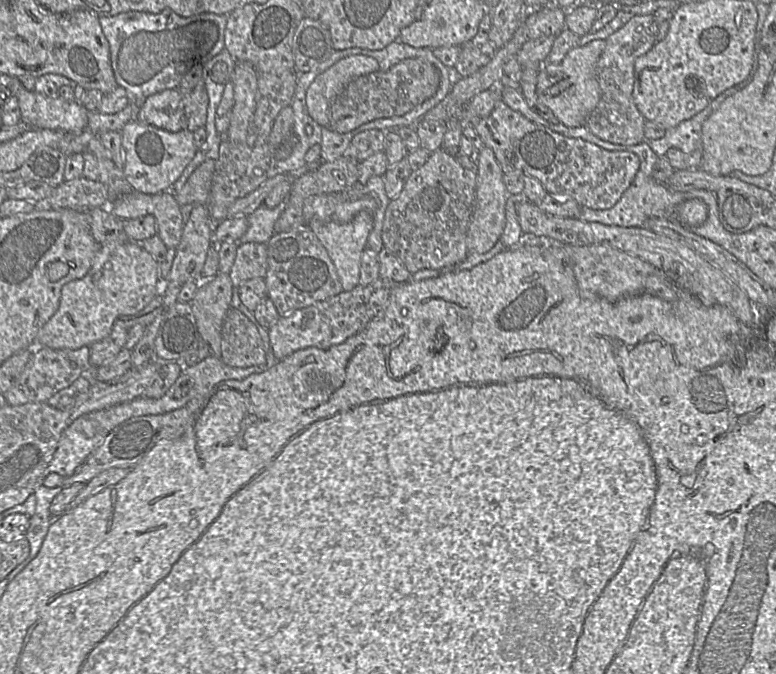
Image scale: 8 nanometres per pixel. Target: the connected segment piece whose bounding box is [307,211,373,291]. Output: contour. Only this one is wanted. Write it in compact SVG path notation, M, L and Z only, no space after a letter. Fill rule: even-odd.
M360 211L348 223L311 220L307 226L326 248L337 270L343 291L351 291L357 287L359 285L361 256L367 246L368 236L373 229L373 216L366 211Z

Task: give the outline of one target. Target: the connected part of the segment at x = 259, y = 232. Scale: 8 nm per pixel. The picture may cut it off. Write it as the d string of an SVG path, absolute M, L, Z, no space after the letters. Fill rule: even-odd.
M285 200L274 208L266 207L263 201L256 211L248 217L247 231L239 242L266 244L274 235L274 224L284 211L285 207Z

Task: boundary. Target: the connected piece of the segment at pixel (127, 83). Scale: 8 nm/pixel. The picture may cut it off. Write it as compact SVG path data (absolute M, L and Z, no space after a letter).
M169 9L158 14L127 11L112 17L98 17L110 48L110 62L119 87L126 90L131 106L140 108L146 98L166 89L178 88L184 75L196 64L204 64L225 48L226 15L202 13L181 17Z

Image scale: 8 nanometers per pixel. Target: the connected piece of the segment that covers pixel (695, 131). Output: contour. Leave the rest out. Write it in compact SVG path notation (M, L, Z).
M703 110L692 118L666 129L665 135L656 140L646 140L658 157L664 156L668 149L677 148L686 154L702 150L702 125L706 112Z

